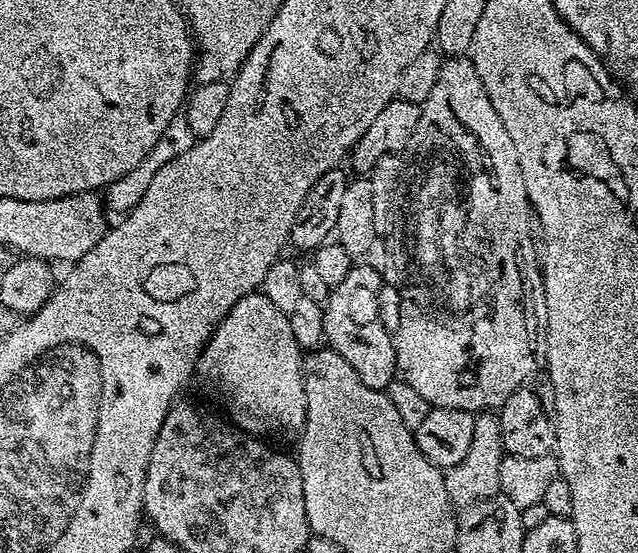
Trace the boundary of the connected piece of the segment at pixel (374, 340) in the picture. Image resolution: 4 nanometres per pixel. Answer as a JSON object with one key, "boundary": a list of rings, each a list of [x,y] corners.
{"boundary":[[[367,263],[352,264],[349,275],[345,280],[337,283],[337,287],[326,294],[327,301],[323,305],[325,315],[325,331],[323,332],[326,344],[353,371],[357,371],[357,379],[365,383],[365,387],[386,390],[387,384],[397,377],[395,358],[395,338],[393,333],[386,329],[379,314],[379,292],[385,284],[385,277]]]}

